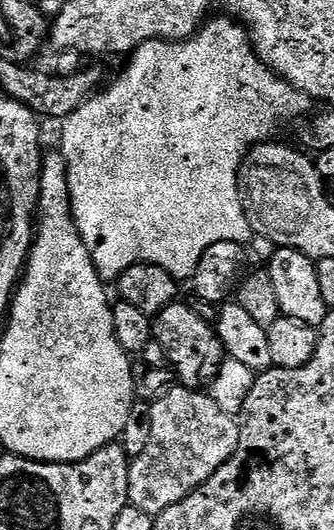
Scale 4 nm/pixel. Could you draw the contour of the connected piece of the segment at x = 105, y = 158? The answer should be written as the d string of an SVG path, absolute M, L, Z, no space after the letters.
M231 16L223 17L209 17L192 37L184 39L183 42L165 42L164 39L159 38L142 44L132 51L127 59L128 67L112 83L109 81L103 88L95 91L70 117L63 119L61 126L64 127L60 130L58 149L64 158L68 173L68 199L72 205L72 218L76 222L77 232L82 236L82 244L86 244L86 252L90 252L90 260L101 279L119 279L121 272L126 268L145 262L170 272L170 276L174 279L188 280L192 277L199 257L212 244L223 241L230 241L233 244L247 242L250 237L248 221L242 212L240 196L236 193L236 176L240 173L240 165L243 164L244 157L252 147L271 143L275 139L272 137L287 122L295 123L313 109L311 108L314 106L313 99L301 90L295 90L291 84L278 77L257 56L256 51L252 49L252 40L248 36L248 31L243 25Z

